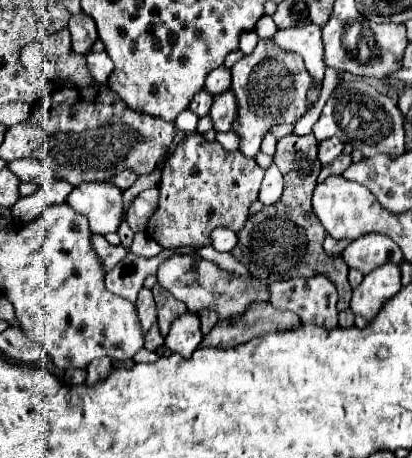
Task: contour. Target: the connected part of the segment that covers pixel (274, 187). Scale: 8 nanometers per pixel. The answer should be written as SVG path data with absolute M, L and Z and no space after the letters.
M271 164L269 170L265 172L265 178L263 178L263 184L261 184L261 192L259 192L259 200L265 206L275 204L281 198L281 192L283 192L283 176L277 170L277 166Z

